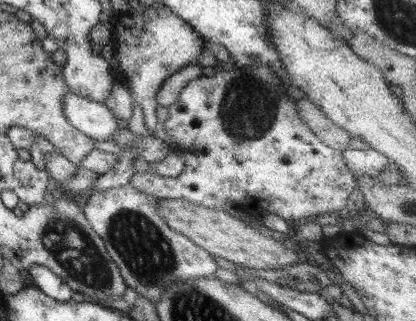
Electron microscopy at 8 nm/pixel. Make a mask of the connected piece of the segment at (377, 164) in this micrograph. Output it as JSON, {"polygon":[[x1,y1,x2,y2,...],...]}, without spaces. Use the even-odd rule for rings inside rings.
{"polygon":[[359,147,342,151,345,163,352,173,378,176,381,171,391,167,389,158,374,149,359,150]]}

